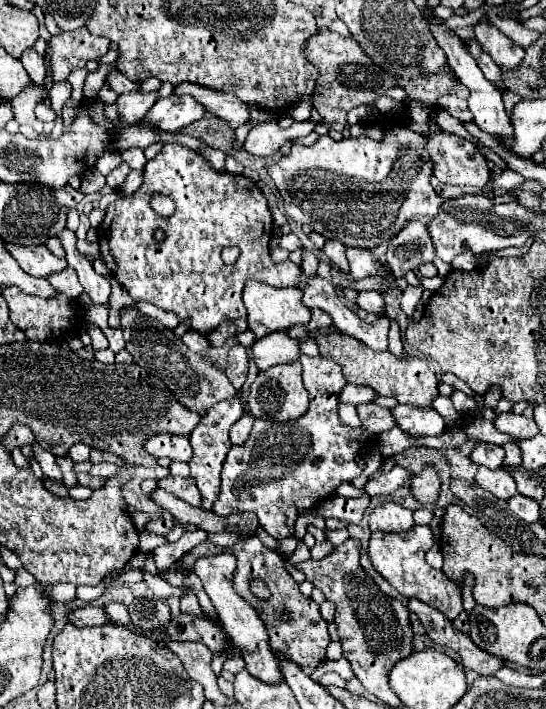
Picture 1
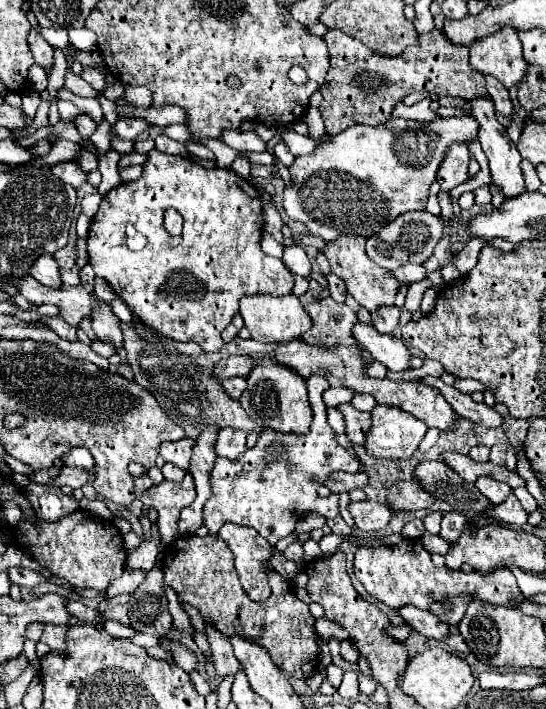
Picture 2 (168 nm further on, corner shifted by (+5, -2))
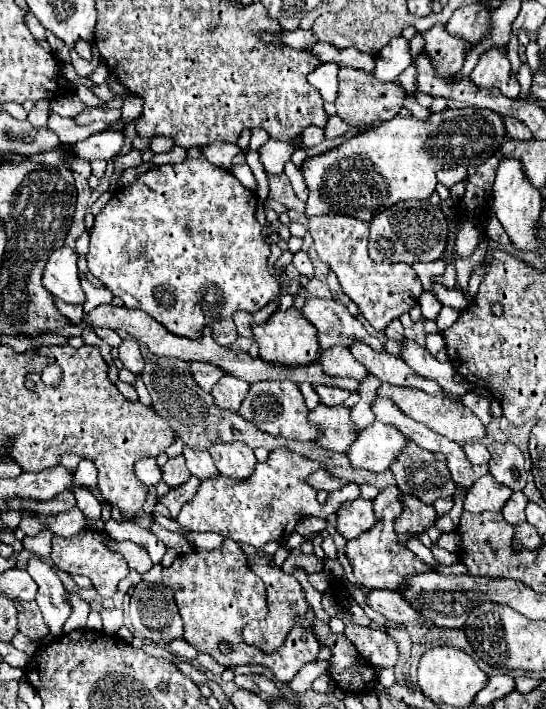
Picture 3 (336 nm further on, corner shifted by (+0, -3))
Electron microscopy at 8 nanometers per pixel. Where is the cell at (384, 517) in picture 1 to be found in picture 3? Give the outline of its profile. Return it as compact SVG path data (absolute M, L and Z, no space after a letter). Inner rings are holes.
M358 498L358 500L346 502L336 512L336 532L346 540L360 536L372 526L374 526L374 514L372 514L370 500Z

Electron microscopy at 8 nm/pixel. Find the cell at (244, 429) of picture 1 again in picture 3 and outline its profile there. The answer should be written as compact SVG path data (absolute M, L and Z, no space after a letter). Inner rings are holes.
M216 444L210 448L210 454L222 476L242 482L254 474L254 452L250 452L250 448L242 448L242 444Z

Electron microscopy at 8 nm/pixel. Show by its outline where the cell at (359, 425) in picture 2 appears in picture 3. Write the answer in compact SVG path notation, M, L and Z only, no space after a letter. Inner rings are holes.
M318 404L308 412L308 422L318 428L318 436L312 440L316 446L332 452L346 452L354 442L350 432L350 410L346 406Z

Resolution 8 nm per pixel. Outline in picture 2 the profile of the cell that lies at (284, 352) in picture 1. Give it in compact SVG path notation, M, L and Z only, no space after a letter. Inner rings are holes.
M233 355L233 357L227 357L223 359L221 363L215 365L213 369L213 377L223 381L227 377L247 377L253 369L253 359L247 357L247 355Z

